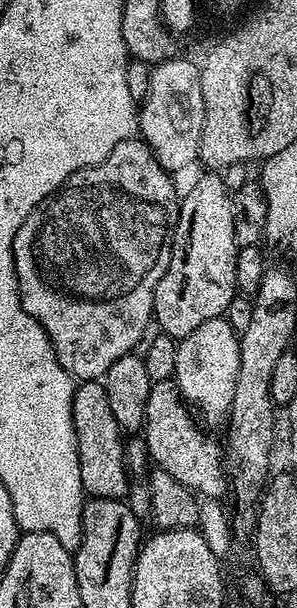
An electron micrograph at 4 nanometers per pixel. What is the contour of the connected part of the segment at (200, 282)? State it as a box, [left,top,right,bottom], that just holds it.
[152,172,238,339]

